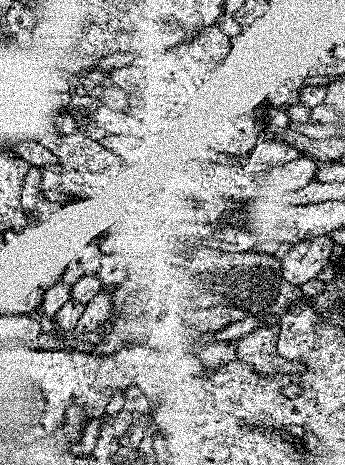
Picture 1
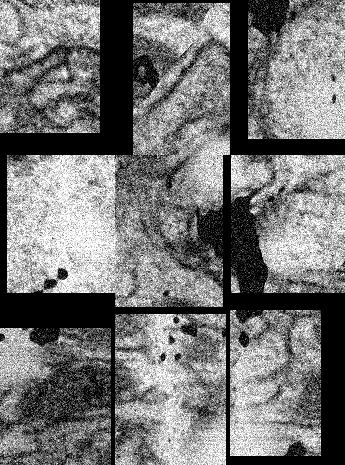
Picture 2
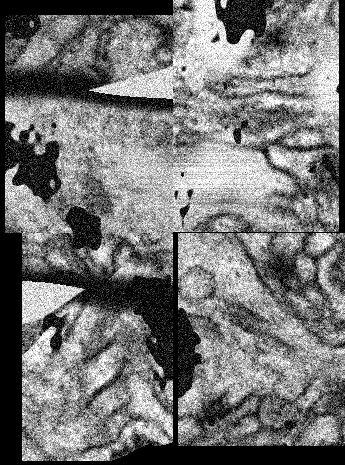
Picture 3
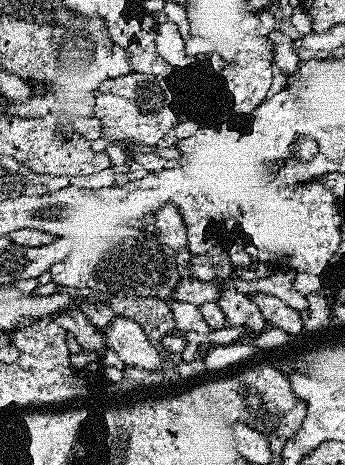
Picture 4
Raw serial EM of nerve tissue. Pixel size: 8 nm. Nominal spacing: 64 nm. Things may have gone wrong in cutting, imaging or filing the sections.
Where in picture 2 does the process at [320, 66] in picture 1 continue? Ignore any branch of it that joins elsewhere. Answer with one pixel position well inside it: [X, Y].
[277, 319]

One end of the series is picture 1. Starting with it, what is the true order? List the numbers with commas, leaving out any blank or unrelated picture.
1, 2, 3, 4

